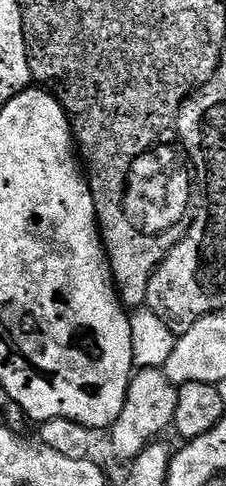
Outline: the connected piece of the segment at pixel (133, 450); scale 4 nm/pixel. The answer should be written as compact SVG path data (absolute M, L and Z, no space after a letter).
M147 367L135 370L125 388L126 400L122 403L122 412L117 412L109 428L110 451L118 459L134 460L152 441L159 438L161 431L170 431L176 417L178 387L170 382L165 370Z

